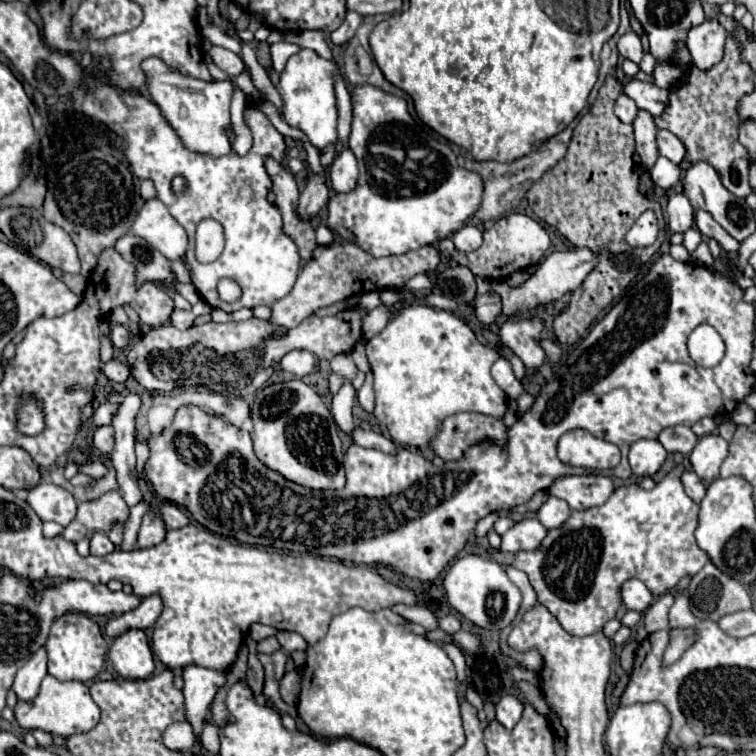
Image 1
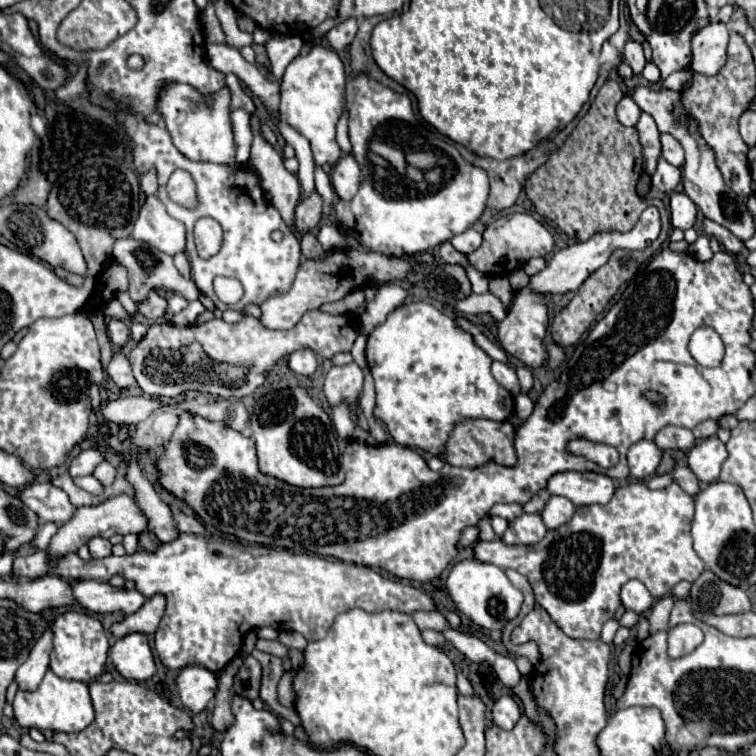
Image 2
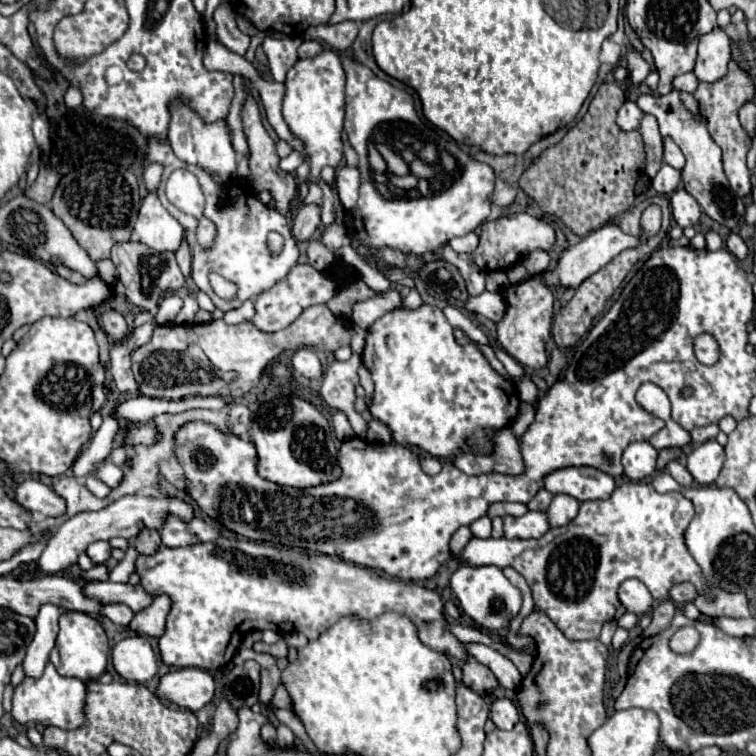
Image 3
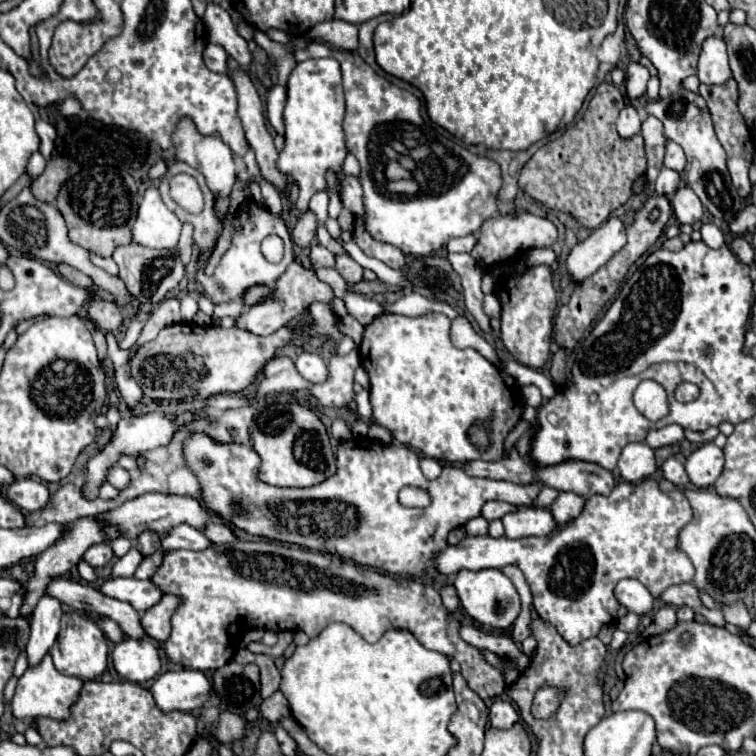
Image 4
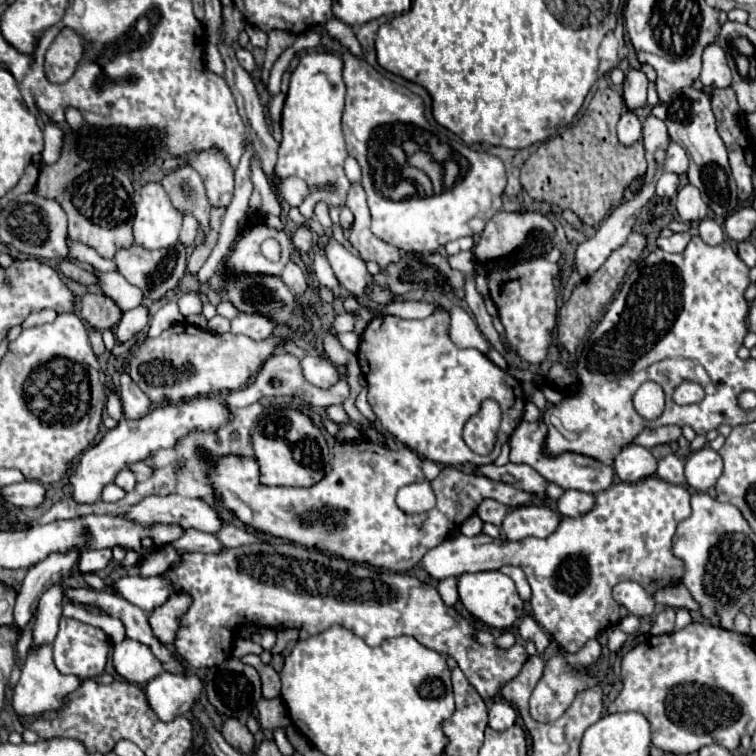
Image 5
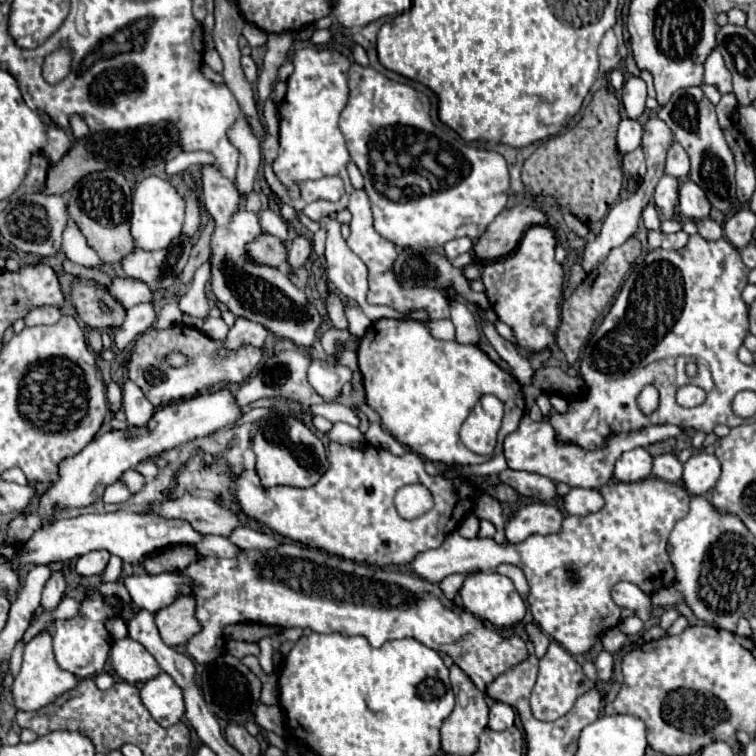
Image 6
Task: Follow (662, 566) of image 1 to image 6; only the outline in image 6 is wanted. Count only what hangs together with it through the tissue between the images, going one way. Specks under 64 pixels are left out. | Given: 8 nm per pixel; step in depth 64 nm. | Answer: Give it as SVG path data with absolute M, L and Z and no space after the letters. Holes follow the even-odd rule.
M646 478L640 482L624 484L624 482L612 482L600 488L600 494L604 498L604 508L586 514L586 516L566 516L562 522L562 530L558 534L550 536L528 536L520 544L506 542L504 546L498 544L494 538L464 538L458 532L452 532L446 536L442 546L434 550L426 550L424 554L418 554L414 562L410 564L412 570L428 580L428 582L442 582L450 574L470 574L470 572L494 572L500 564L514 564L518 566L530 584L530 612L534 616L534 622L546 632L550 638L554 638L560 646L564 646L570 654L582 656L588 652L596 640L612 626L620 622L620 608L614 604L610 590L620 580L638 584L646 594L654 594L656 590L664 586L672 586L676 580L674 566L668 556L668 536L674 528L674 524L688 514L690 494L684 486L664 482L662 478Z

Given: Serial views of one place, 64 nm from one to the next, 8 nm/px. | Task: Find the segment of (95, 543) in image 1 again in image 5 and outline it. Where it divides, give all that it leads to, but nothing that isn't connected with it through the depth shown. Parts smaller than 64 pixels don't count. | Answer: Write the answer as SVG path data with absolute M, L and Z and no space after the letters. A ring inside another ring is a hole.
M104 548L104 550L84 550L80 554L80 570L82 572L98 572L102 568L108 566L108 562L112 560L112 550Z

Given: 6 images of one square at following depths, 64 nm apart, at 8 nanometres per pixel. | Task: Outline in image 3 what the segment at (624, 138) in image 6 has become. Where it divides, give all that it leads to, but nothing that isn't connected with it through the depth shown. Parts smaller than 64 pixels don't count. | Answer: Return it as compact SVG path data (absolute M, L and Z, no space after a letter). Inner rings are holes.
M626 100L618 110L618 120L616 122L622 130L636 130L638 124L640 124L640 118L642 118L642 110L636 106L636 102Z

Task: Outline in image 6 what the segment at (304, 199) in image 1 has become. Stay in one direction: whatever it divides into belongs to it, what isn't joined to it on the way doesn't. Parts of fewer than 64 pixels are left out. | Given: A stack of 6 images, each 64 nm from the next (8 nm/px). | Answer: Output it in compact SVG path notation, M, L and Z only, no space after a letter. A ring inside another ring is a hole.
M296 236L290 244L290 250L288 250L288 264L292 268L302 268L304 262L308 260L310 252L312 252L310 240L306 236Z

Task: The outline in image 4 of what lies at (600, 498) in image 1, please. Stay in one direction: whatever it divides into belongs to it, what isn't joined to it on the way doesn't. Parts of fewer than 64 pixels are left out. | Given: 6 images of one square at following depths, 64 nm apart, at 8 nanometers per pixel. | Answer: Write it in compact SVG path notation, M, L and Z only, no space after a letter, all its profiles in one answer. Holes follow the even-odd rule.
M562 462L560 466L548 466L544 470L534 468L540 480L558 492L574 492L582 498L590 498L594 494L608 496L614 488L610 472L590 462Z

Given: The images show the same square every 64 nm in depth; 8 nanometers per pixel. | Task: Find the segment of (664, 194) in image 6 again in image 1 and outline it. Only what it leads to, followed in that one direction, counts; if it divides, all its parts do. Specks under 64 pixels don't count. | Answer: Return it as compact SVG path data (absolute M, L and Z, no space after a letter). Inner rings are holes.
M658 156L656 164L654 164L652 170L650 170L650 176L652 176L654 184L660 186L660 188L664 188L664 190L672 188L672 186L680 180L680 174L682 174L680 166L674 164L672 160L664 158L664 156Z

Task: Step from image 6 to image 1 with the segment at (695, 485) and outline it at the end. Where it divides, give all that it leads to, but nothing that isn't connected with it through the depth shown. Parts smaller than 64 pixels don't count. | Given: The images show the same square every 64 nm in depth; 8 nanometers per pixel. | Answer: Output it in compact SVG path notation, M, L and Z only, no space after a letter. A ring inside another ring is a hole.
M714 432L698 440L698 444L690 454L690 464L704 482L712 482L718 478L720 464L726 456L728 456L728 442Z

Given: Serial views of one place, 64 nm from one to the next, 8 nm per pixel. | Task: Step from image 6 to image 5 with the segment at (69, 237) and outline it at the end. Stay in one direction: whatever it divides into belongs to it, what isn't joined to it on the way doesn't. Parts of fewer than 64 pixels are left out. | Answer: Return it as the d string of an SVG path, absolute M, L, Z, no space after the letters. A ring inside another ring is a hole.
M68 240L68 244L70 244L70 250L72 250L70 256L76 258L78 262L88 264L88 266L92 266L96 270L116 270L114 260L106 260L106 258L98 256L96 250L92 250L92 248L88 248L88 246L80 244L80 242L72 242L72 240Z

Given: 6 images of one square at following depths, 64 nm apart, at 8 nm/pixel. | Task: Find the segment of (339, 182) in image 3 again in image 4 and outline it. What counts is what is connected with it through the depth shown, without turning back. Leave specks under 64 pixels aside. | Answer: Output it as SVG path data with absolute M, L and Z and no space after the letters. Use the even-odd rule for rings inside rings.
M344 174L342 176L342 190L340 190L340 200L344 204L344 208L348 208L350 212L354 212L358 216L358 220L364 214L364 206L362 206L362 186L358 182L356 176Z

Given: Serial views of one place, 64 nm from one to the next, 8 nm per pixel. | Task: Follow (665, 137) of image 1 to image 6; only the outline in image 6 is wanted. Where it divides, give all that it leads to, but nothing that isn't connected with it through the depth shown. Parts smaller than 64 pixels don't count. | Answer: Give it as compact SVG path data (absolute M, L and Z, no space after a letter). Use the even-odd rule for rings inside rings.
M674 142L668 150L668 158L665 162L665 173L672 174L676 178L686 178L688 176L688 170L690 170L690 160L688 160L688 154L686 150Z

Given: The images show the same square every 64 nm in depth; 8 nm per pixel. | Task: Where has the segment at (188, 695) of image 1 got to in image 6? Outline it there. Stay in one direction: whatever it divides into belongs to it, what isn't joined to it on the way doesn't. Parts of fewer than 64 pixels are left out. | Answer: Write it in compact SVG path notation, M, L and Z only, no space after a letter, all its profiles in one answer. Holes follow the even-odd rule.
M164 672L148 680L146 686L142 686L140 696L144 706L156 718L156 722L162 722L162 726L176 724L186 712L182 688Z

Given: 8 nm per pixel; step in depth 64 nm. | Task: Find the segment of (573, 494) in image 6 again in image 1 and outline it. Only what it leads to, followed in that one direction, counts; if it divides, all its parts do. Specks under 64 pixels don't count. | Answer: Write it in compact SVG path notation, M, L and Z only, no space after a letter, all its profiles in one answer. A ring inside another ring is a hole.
M548 498L542 506L540 506L540 510L538 510L538 520L540 520L540 524L546 528L546 530L552 530L552 528L560 528L566 520L568 520L568 516L570 516L572 512L568 510L568 504L564 502L564 500L560 500L560 498Z

